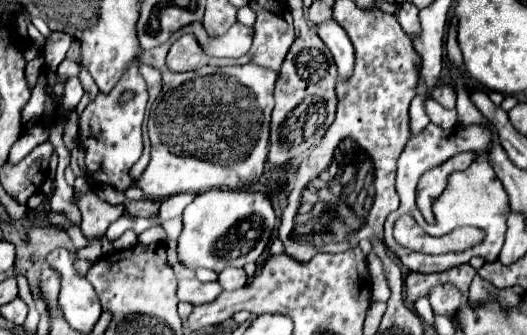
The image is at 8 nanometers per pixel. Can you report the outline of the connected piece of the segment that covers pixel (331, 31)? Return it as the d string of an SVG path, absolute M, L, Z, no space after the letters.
M325 20L317 24L317 36L331 50L341 78L349 76L349 72L353 72L353 44L345 30L335 20Z

